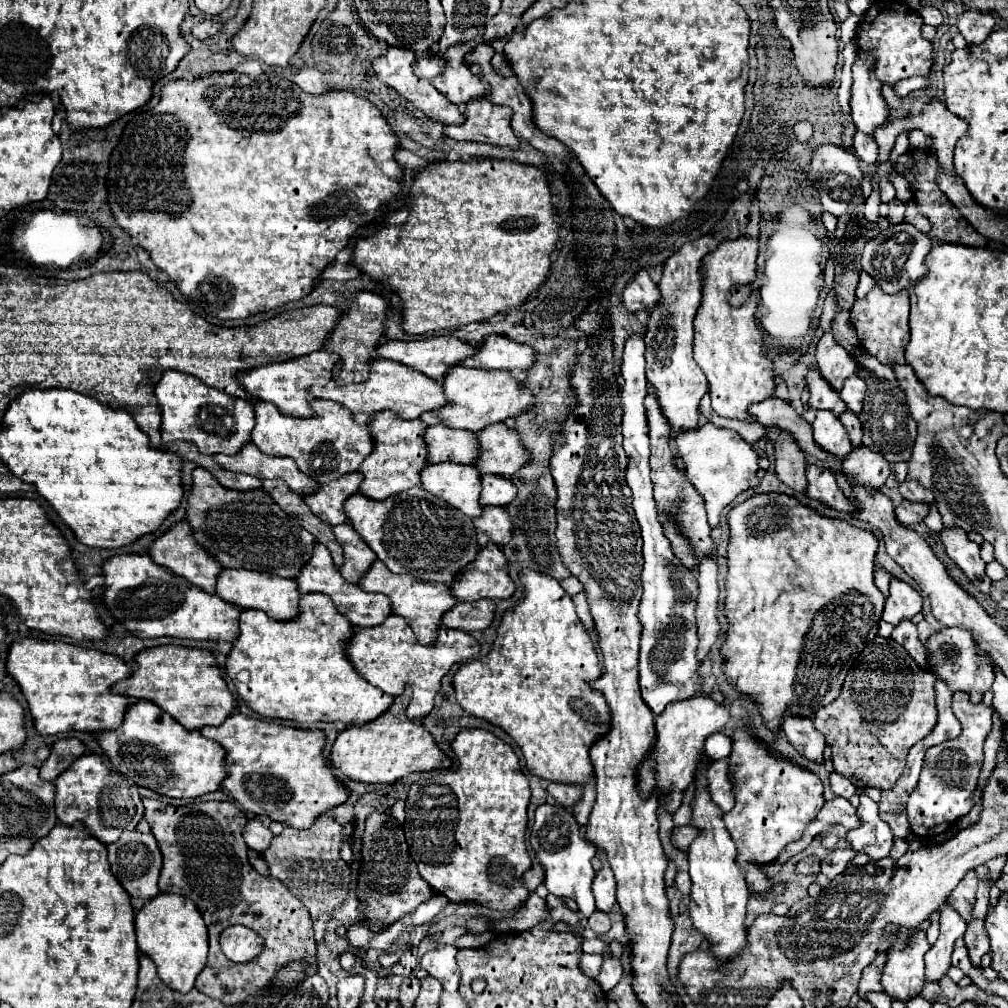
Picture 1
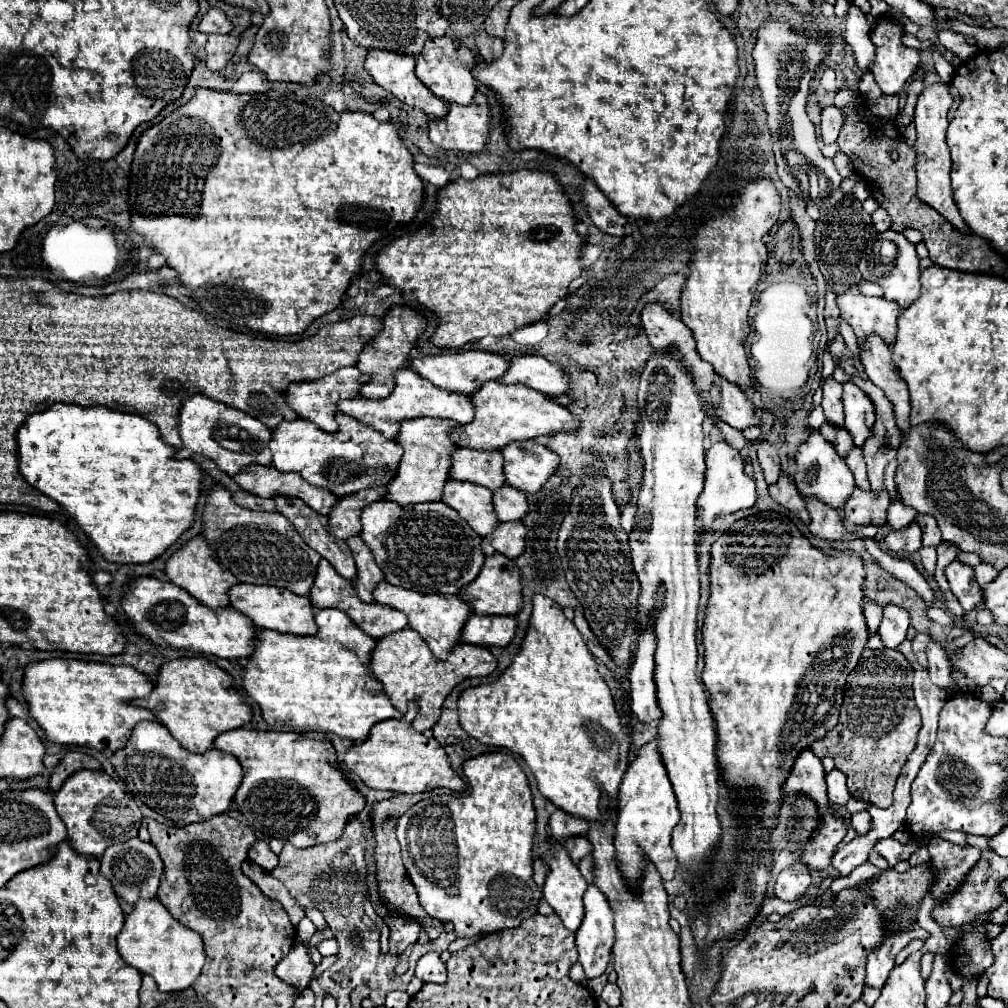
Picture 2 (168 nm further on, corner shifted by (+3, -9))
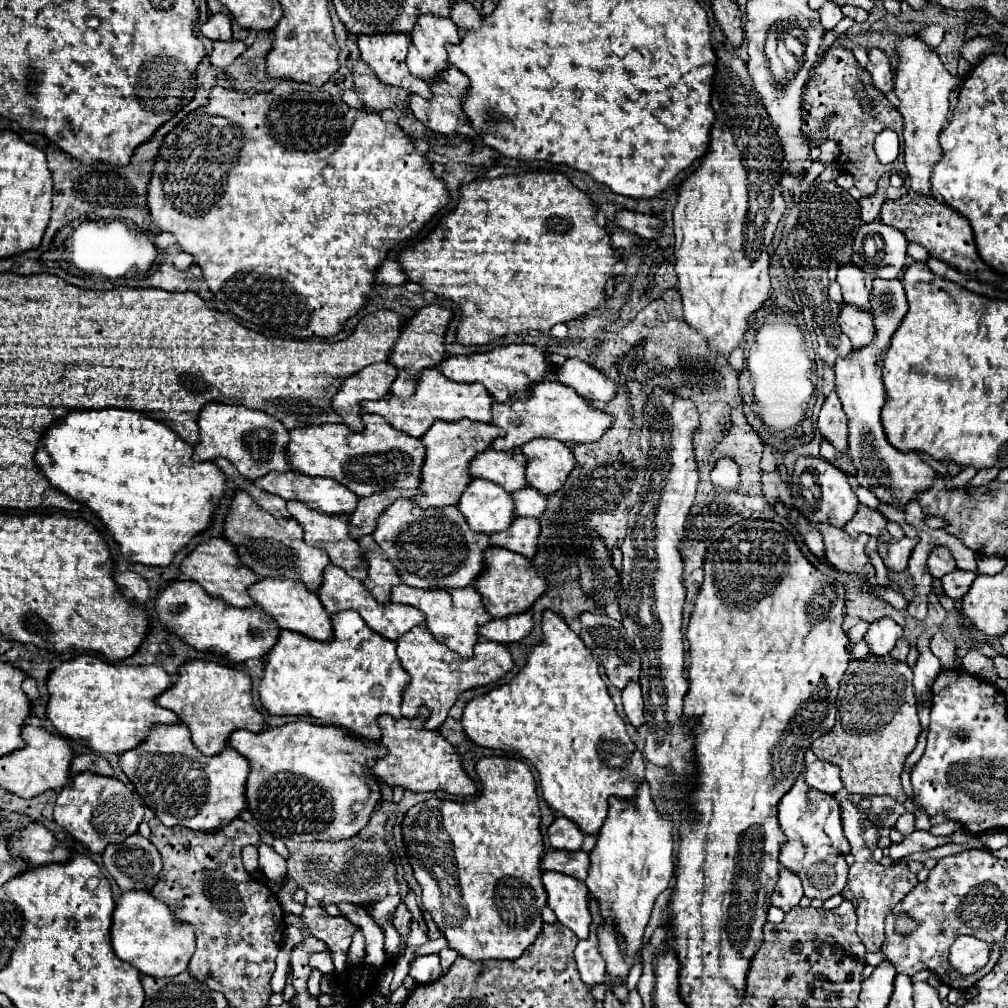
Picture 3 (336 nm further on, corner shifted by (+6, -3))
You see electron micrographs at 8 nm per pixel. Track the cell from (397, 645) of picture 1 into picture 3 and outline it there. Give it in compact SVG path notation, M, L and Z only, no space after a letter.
M423 624L405 632L399 640L395 640L395 644L397 644L397 656L401 660L401 666L409 674L409 682L403 692L401 712L403 716L413 718L417 716L417 708L425 706L429 710L425 728L429 730L437 730L443 724L443 720L447 718L447 712L451 710L453 702L463 690L491 684L501 676L505 676L513 666L511 654L505 644L481 640L475 644L471 658L461 658L459 654L453 654L453 650L449 650L445 644L437 642Z

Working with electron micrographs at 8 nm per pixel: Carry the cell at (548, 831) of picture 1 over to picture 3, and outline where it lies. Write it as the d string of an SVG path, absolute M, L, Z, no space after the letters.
M545 870L541 880L547 890L547 906L555 912L557 920L571 928L577 938L585 938L591 922L591 914L587 910L589 888L581 880L553 870Z

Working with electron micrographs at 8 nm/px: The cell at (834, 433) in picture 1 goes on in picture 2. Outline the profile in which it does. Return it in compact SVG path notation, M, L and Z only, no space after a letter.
M814 432L796 452L796 472L794 472L794 484L802 498L816 498L824 504L828 504L834 510L842 510L848 502L848 496L854 492L854 476L850 468L844 464L844 460L836 454L832 444L828 444L820 432Z

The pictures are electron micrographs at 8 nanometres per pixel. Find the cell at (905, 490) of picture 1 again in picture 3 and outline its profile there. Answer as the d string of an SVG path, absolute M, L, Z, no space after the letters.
M935 546L931 550L931 554L929 554L927 564L929 564L929 572L933 576L937 576L937 578L941 578L941 576L945 576L945 574L949 574L949 572L953 572L957 568L953 556L949 554L949 550L945 546Z

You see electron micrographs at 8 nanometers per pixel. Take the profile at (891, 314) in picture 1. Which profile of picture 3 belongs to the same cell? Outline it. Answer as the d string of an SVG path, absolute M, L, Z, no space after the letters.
M845 264L837 272L837 282L841 286L845 304L851 304L851 306L857 306L859 310L871 312L871 290L873 290L871 276L867 276L855 264Z

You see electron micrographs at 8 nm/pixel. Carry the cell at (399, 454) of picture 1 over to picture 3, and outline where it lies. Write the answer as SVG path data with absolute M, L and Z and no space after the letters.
M463 418L461 422L445 422L435 420L431 428L421 436L421 442L425 446L425 458L421 464L421 480L419 480L419 494L411 500L421 506L445 506L445 504L457 504L457 498L461 496L461 490L469 484L471 476L467 470L469 460L487 450L493 438L501 436L501 430L497 430L491 424L473 422L469 418Z

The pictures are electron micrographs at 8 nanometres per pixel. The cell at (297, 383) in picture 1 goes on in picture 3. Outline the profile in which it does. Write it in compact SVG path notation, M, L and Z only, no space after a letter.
M387 362L371 364L343 380L341 388L331 400L331 408L343 418L343 424L353 432L361 430L361 400L381 400L395 378L393 366Z

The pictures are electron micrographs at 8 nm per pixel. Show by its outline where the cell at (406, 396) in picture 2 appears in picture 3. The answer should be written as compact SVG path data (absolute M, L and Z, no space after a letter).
M427 368L427 370L421 370L419 380L415 382L415 392L407 400L399 400L399 398L365 400L361 402L361 410L379 414L395 430L419 438L421 434L425 434L425 430L429 430L433 420L457 422L461 418L469 418L469 420L479 420L479 422L491 422L491 404L493 404L493 398L481 384L449 382L447 378L443 378L443 374L439 374L437 368Z

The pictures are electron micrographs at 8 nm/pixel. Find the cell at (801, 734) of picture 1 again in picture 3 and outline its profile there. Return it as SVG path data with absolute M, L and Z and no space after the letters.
M799 774L793 788L779 802L779 826L787 836L787 842L779 850L779 864L801 876L805 896L827 900L841 894L847 882L849 866L845 856L849 854L849 842L843 834L839 802L829 794L813 790L805 782L805 776Z

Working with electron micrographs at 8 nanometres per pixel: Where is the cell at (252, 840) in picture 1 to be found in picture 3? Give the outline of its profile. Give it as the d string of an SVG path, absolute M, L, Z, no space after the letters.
M259 846L259 870L267 876L271 884L277 884L285 876L285 858L279 856L271 846Z

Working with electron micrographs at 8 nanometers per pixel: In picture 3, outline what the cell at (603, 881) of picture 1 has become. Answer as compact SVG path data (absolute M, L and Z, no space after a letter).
M591 898L589 900L589 912L591 912L591 930L589 930L589 936L579 940L577 942L577 948L575 948L575 962L577 962L577 970L581 974L581 980L587 984L587 986L593 986L593 984L601 984L605 982L605 962L603 962L603 956L599 952L599 938L597 938L597 932L603 928L601 924L601 912L599 912L599 906L597 902Z

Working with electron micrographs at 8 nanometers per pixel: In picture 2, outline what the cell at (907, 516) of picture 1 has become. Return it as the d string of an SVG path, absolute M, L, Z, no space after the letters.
M910 524L904 530L892 530L886 538L884 538L886 548L896 554L898 558L908 558L910 554L918 552L922 546L922 532L918 524Z

